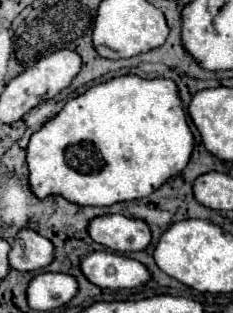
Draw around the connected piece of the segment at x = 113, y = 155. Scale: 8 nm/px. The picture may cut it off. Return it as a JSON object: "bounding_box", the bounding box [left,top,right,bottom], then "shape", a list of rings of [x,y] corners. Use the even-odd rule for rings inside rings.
{"bounding_box":[28,74,194,206],"shape":[[[128,74],[128,76],[118,76],[118,78],[112,78],[108,82],[102,82],[102,84],[96,84],[92,86],[88,92],[72,98],[52,120],[48,120],[38,132],[34,132],[30,136],[30,144],[28,144],[28,168],[30,168],[30,188],[32,192],[38,196],[38,198],[46,198],[46,196],[52,196],[52,194],[58,194],[74,204],[80,204],[80,206],[110,206],[110,204],[116,204],[116,202],[128,202],[128,200],[136,200],[136,198],[144,198],[148,194],[152,194],[154,190],[158,190],[168,178],[180,174],[188,160],[190,160],[190,154],[194,150],[194,136],[186,124],[186,116],[184,116],[184,108],[182,108],[182,100],[178,96],[178,86],[174,80],[170,78],[152,78],[152,80],[146,80],[146,78],[140,78],[140,76],[134,76],[134,74]]]}

